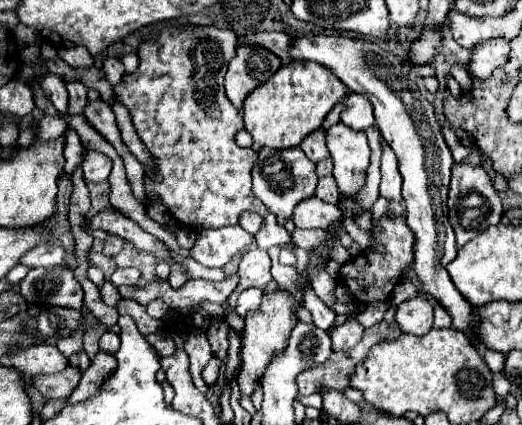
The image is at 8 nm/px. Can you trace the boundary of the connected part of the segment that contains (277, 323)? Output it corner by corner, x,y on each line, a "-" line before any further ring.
279,289
273,295
263,295
263,303
257,311
249,313
245,317
245,333
243,333
243,365
237,377
241,395
251,395
255,385
261,379
261,371
265,371
265,367
269,365
269,359
273,355
273,351
281,351
281,347
285,347
285,339
289,339
289,331
293,329
293,323
297,321
297,315
293,311
293,307
299,307
303,299
303,291
297,295
291,295
283,289

